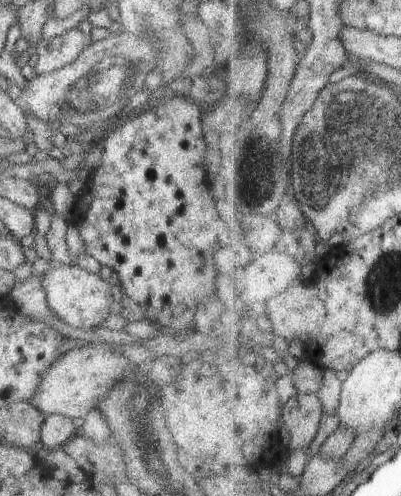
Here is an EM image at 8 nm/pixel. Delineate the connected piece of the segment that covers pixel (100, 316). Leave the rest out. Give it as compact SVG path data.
M77 264L55 265L42 275L42 288L46 294L49 309L62 322L77 330L90 331L110 315L113 281L104 280L99 274L94 274Z

